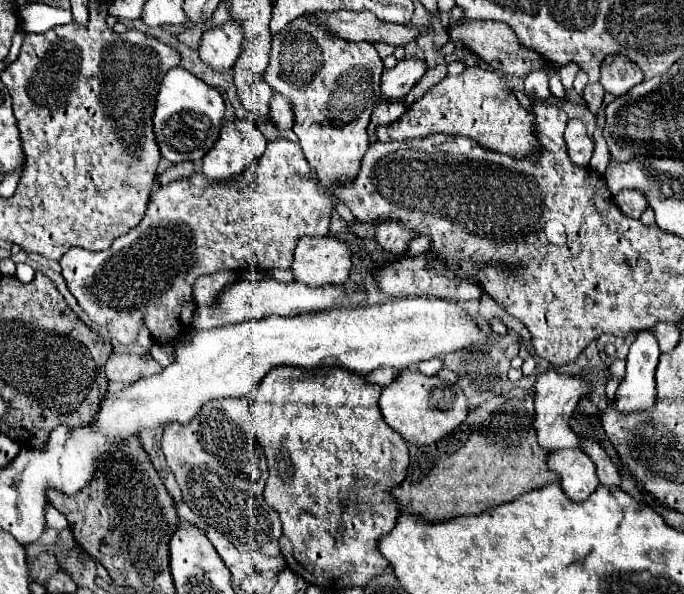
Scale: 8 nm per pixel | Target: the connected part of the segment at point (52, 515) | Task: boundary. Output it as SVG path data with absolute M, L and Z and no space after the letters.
M50 506L50 510L46 512L46 524L48 524L50 528L54 528L56 532L62 532L62 530L68 528L68 520L66 520L54 506Z

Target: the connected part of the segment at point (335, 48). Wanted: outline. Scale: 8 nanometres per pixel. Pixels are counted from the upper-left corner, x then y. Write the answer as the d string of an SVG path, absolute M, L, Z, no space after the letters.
M296 18L286 26L286 30L278 36L272 36L272 52L270 66L266 70L266 82L270 82L274 92L280 92L294 104L296 122L294 132L300 140L302 152L318 174L318 180L326 186L344 186L356 180L360 172L360 160L368 150L366 128L372 116L372 110L378 102L378 82L382 74L382 60L370 42L346 42L342 38L334 38L328 30L320 30L320 26L308 26L304 18Z

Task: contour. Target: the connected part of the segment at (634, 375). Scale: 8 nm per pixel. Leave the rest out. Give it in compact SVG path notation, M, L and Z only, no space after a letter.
M640 330L626 358L626 376L618 388L620 412L644 410L654 404L654 370L660 358L658 338L652 330Z

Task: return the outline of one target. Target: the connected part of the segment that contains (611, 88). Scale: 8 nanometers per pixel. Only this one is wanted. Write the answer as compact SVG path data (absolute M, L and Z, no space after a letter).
M612 54L606 56L602 62L600 70L600 84L604 86L606 92L614 96L624 96L628 94L636 84L642 82L642 70L634 66L626 56L622 54Z

